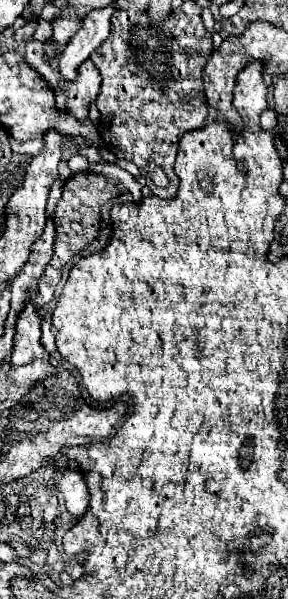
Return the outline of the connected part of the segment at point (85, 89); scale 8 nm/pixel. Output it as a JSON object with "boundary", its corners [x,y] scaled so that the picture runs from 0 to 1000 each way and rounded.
{"boundary":[[[316,100],[281,107],[267,137],[253,137],[253,144],[233,147],[240,157],[240,187],[274,200],[302,200],[309,194],[309,177],[316,170],[330,170],[337,157],[351,150],[351,124],[330,114],[330,107]]]}

